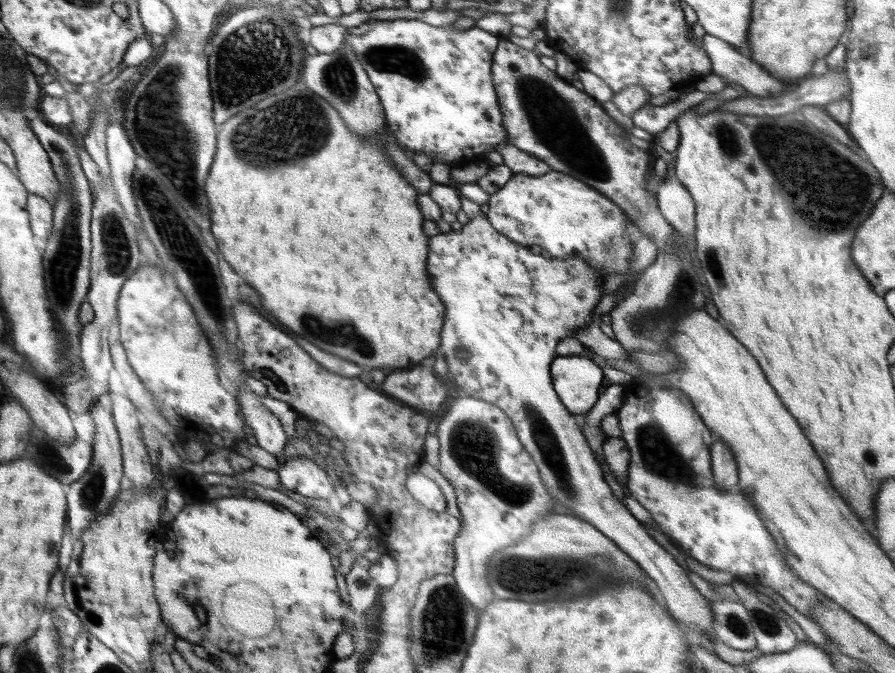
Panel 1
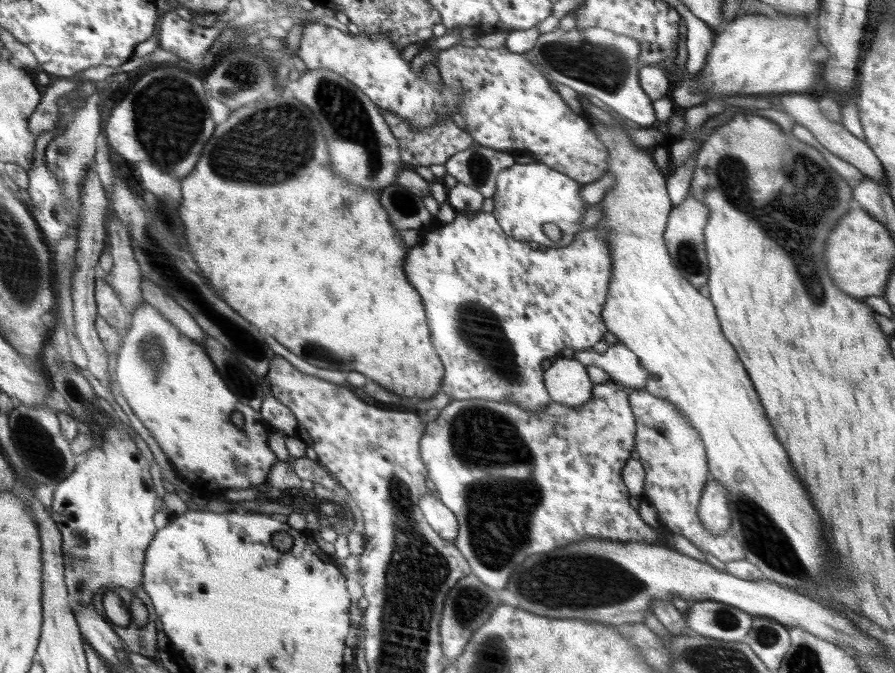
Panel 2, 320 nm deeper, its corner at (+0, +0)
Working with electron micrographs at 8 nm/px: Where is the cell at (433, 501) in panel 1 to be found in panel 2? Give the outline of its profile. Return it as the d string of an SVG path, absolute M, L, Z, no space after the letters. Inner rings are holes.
M431 494L418 499L418 506L427 523L442 538L454 543L458 534L458 523L455 514Z

